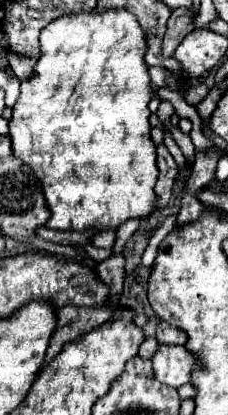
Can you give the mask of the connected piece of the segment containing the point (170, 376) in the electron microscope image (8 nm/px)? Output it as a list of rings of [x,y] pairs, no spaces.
[[[159,344],[153,362],[153,374],[159,382],[179,388],[181,384],[187,384],[189,370],[195,368],[195,356],[185,350],[185,346],[175,344]]]

